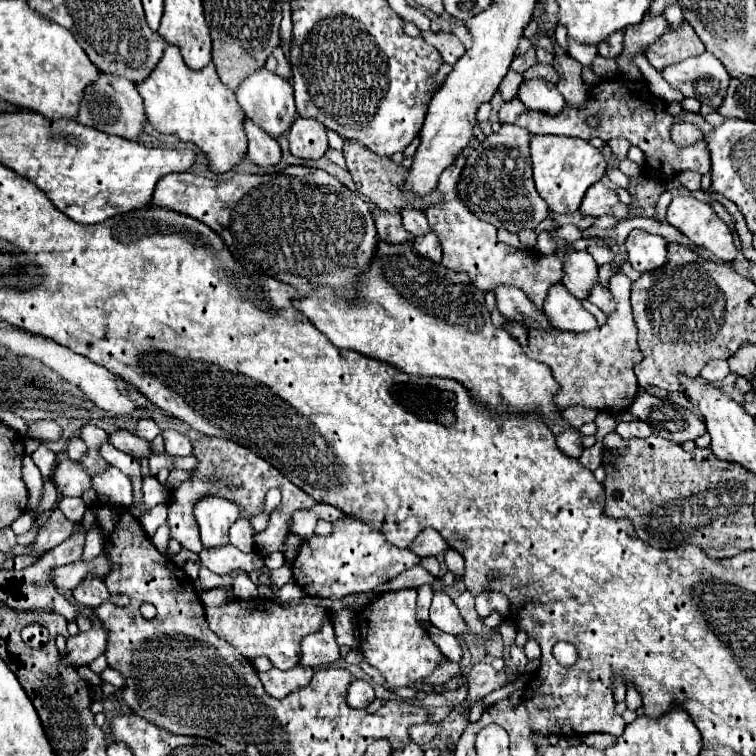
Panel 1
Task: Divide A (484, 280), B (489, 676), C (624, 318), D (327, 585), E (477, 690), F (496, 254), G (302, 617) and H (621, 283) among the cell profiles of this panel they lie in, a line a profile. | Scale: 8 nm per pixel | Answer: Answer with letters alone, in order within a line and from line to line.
A F
B E
C H
D
G

